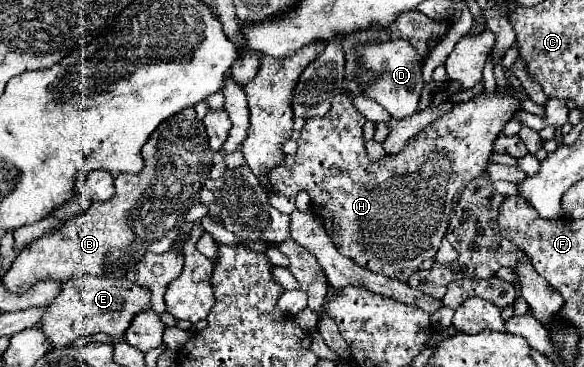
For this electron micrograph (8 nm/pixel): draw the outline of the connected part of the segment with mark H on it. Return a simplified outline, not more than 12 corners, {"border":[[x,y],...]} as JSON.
{"border":[[514,87],[366,157],[352,97],[268,175],[344,257],[404,281],[520,111]]}

